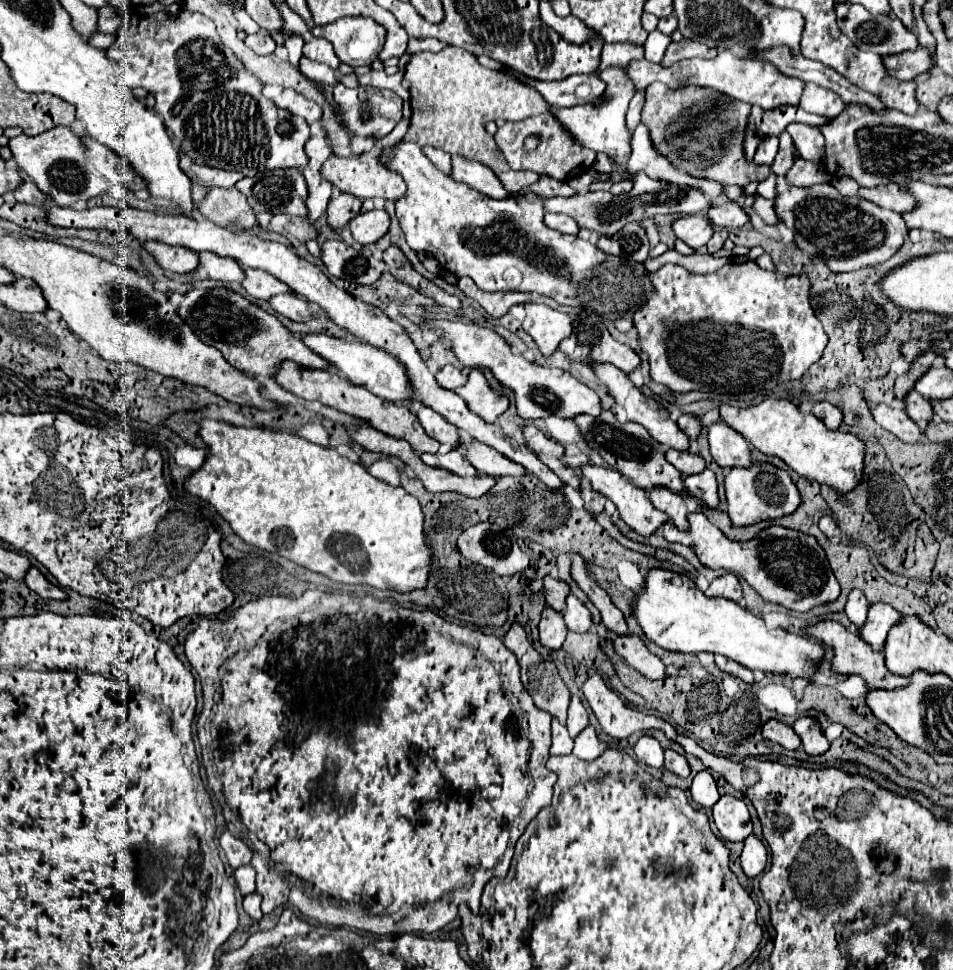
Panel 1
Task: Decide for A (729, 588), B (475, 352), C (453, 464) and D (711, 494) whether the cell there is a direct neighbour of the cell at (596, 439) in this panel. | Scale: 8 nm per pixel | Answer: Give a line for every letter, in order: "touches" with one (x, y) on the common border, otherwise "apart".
A: apart
B: touches (589, 415)
C: apart
D: touches (686, 487)

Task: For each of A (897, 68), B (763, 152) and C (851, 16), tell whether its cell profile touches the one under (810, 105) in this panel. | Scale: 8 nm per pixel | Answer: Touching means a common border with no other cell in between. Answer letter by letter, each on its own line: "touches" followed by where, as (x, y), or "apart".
A: apart
B: apart
C: apart

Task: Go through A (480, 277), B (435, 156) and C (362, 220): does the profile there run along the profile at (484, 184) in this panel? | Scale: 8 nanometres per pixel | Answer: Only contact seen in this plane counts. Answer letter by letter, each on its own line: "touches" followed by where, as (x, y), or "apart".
A: touches (476, 189)
B: touches (450, 163)
C: apart

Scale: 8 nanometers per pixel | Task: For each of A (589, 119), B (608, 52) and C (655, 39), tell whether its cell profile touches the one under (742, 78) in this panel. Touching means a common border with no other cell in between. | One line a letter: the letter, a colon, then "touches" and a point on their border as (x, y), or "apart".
A: touches (630, 78)
B: touches (635, 60)
C: touches (651, 61)

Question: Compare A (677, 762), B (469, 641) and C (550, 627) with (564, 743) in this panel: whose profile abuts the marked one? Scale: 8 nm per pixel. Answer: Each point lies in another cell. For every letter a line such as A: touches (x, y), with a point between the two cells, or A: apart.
A: apart
B: touches (550, 736)
C: apart

